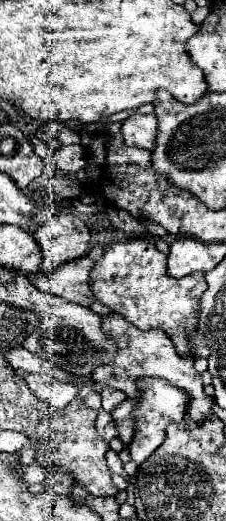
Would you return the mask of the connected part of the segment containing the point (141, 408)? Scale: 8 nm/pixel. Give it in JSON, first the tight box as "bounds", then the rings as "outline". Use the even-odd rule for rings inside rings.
{"bounds":[130,378,186,464],"outline":[[[142,378],[142,380],[138,380],[138,388],[142,390],[142,402],[138,402],[138,410],[134,416],[136,418],[136,434],[130,444],[130,456],[136,464],[142,464],[164,442],[164,428],[170,422],[180,422],[182,418],[186,418],[186,398],[176,386],[170,386],[162,378],[156,378],[156,380]]]}

